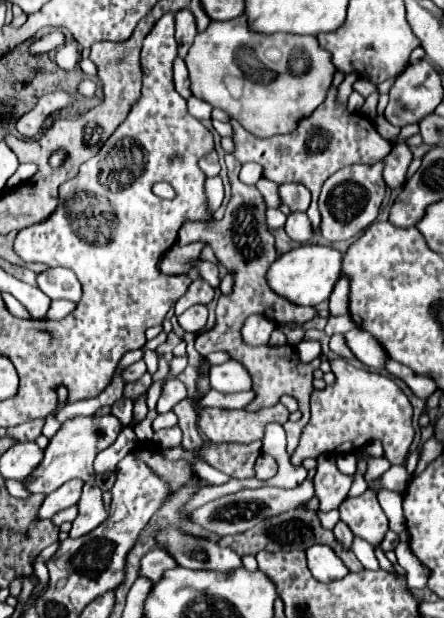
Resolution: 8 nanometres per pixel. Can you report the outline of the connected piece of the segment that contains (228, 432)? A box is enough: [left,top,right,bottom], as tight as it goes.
[200,404,290,444]

